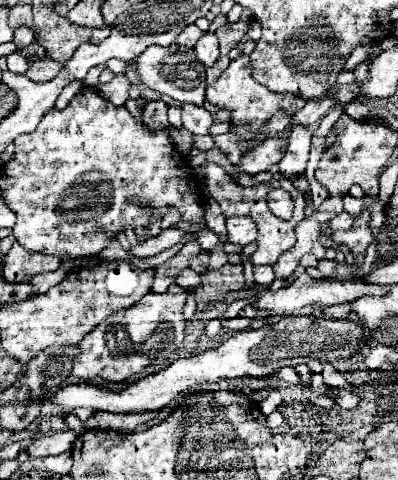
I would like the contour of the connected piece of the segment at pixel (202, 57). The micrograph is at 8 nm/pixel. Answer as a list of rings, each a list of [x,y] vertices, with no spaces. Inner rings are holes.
[[[206,32],[206,34],[198,40],[198,44],[196,44],[194,50],[196,50],[196,58],[198,58],[206,68],[214,66],[214,64],[218,62],[218,58],[220,58],[216,34],[208,34],[208,32]]]

